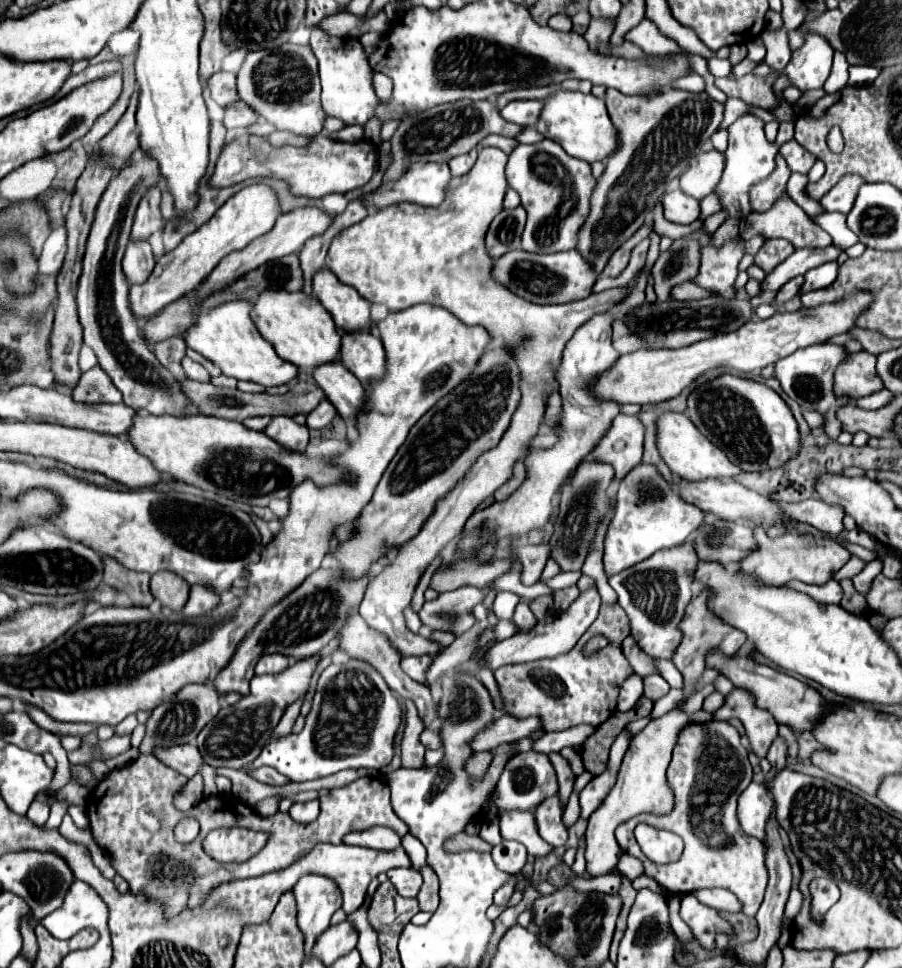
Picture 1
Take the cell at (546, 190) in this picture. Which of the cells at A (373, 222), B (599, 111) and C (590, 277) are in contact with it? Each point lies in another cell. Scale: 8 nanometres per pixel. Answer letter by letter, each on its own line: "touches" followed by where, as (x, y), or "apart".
A: touches (504, 172)
B: touches (565, 150)
C: touches (546, 253)

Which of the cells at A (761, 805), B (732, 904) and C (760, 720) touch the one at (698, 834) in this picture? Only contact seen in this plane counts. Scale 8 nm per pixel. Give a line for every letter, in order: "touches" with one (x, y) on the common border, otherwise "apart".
A: touches (739, 820)
B: touches (725, 889)
C: touches (719, 720)

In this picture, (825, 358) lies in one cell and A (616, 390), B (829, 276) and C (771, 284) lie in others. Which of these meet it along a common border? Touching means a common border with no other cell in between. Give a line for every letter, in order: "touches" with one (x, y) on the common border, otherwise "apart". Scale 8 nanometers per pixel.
A: touches (798, 349)
B: apart
C: apart

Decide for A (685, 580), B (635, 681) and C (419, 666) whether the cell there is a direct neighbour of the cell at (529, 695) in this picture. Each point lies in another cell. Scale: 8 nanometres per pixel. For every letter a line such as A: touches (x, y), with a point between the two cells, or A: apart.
A: touches (626, 616)
B: touches (620, 689)
C: apart

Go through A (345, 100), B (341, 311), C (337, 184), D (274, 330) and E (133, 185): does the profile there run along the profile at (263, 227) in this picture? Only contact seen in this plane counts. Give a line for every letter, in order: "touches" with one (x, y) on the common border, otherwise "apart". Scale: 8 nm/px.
A: apart
B: apart
C: touches (259, 179)
D: apart
E: touches (130, 307)

